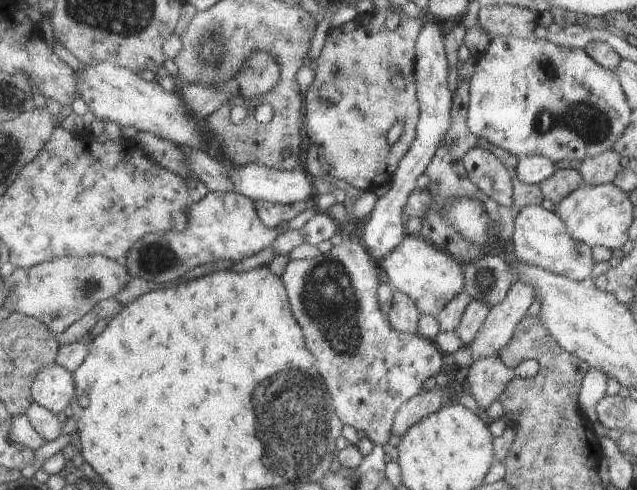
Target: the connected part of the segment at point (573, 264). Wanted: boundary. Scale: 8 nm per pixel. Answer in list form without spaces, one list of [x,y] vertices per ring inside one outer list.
[[[526,206],[519,211],[514,220],[511,240],[512,254],[519,263],[536,266],[548,273],[579,282],[592,277],[595,262],[590,246],[574,240],[559,216],[542,206]]]

